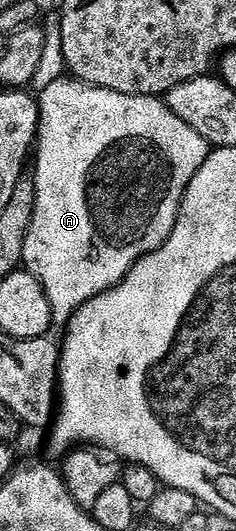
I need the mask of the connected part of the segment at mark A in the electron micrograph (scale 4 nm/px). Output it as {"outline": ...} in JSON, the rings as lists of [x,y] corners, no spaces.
{"outline":[[[67,77],[68,79],[56,79],[53,83],[48,83],[44,87],[44,92],[39,92],[38,102],[40,105],[40,125],[42,130],[38,135],[38,154],[34,159],[34,167],[36,163],[36,179],[34,178],[34,186],[36,189],[36,205],[32,209],[32,224],[28,227],[28,235],[24,238],[24,258],[22,260],[23,266],[27,270],[31,271],[37,279],[40,280],[40,284],[44,286],[44,291],[48,295],[49,301],[52,303],[53,312],[57,316],[66,315],[71,316],[73,313],[80,311],[81,308],[87,306],[92,299],[99,298],[100,295],[104,295],[112,287],[118,286],[123,279],[128,276],[128,272],[131,271],[132,266],[143,259],[149,251],[156,251],[160,248],[169,237],[172,235],[172,231],[176,228],[176,220],[180,217],[180,209],[184,202],[184,194],[188,191],[188,186],[192,184],[192,178],[200,171],[200,166],[208,160],[210,154],[210,144],[208,140],[203,139],[201,135],[194,129],[190,129],[190,125],[186,125],[186,121],[182,121],[176,114],[169,109],[167,102],[163,98],[155,95],[127,95],[126,93],[118,93],[117,91],[111,91],[110,89],[102,89],[96,87],[92,83],[83,83],[82,80],[75,77]]]}

